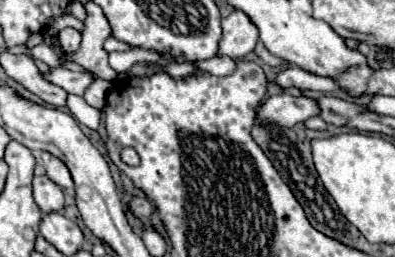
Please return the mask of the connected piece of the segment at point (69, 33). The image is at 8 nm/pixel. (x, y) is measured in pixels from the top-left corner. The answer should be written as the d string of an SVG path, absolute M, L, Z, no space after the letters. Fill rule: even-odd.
M63 28L57 36L59 36L65 52L75 52L81 44L81 32L77 32L75 28Z

